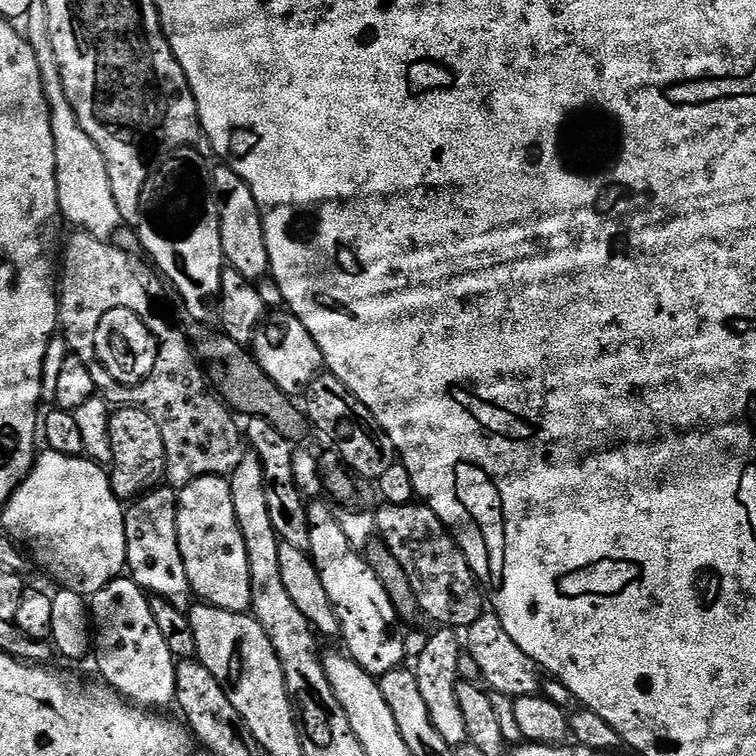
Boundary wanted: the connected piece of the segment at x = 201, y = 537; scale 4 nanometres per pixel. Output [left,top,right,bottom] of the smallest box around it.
[178,476,252,612]

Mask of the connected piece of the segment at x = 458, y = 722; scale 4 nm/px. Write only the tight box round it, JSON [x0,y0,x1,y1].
[414,627,468,746]

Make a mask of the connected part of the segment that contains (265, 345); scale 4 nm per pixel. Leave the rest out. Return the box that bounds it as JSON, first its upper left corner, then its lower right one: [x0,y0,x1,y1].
[250,310,324,398]

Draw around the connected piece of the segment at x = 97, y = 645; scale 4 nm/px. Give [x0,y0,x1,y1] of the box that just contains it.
[89,577,176,709]

